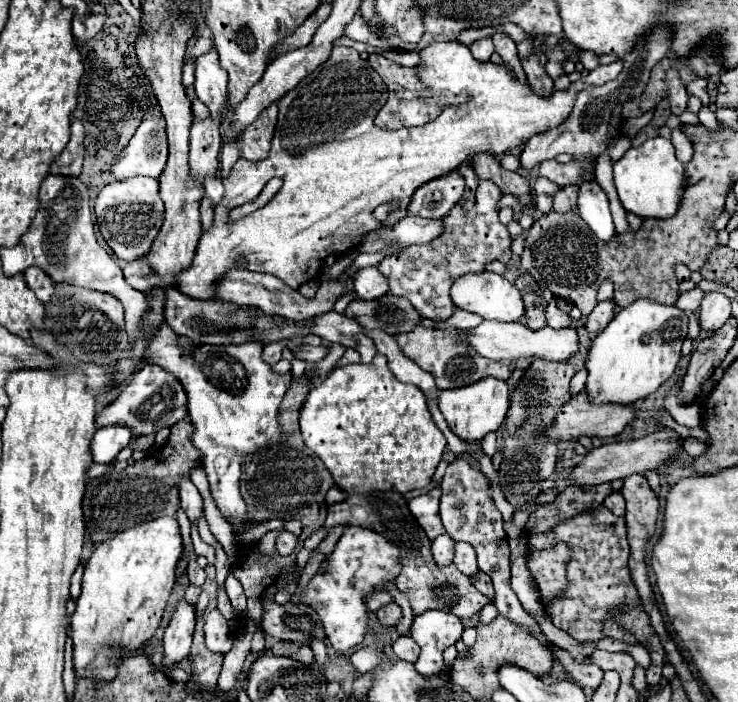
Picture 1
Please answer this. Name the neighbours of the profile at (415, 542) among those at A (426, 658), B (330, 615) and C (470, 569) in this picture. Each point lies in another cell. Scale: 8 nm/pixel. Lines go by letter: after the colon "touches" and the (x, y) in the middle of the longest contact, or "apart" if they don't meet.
A: touches (440, 610)
B: touches (384, 538)
C: touches (460, 570)

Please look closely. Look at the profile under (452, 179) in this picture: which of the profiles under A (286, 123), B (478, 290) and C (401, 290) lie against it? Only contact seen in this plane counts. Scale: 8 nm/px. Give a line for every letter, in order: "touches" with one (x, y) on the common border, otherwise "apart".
A: touches (427, 182)
B: apart
C: touches (449, 211)

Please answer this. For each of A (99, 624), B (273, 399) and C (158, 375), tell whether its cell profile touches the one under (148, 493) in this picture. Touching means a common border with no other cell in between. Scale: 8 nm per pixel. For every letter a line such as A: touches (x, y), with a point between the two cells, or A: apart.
A: touches (134, 525)
B: touches (191, 442)
C: touches (178, 422)

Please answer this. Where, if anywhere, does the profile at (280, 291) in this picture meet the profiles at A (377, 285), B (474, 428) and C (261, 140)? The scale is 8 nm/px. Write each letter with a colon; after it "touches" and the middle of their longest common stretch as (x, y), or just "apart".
A: touches (352, 283)
B: apart
C: apart

